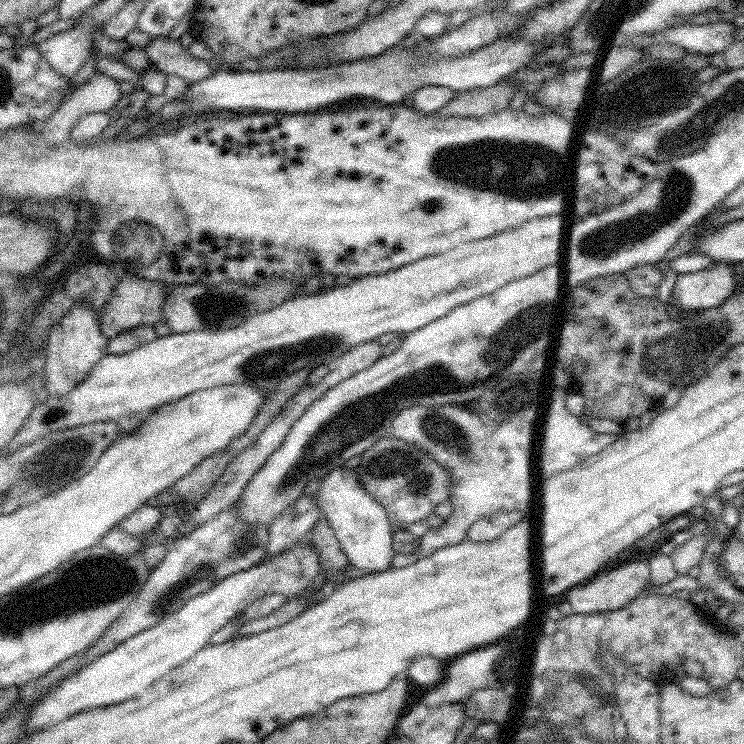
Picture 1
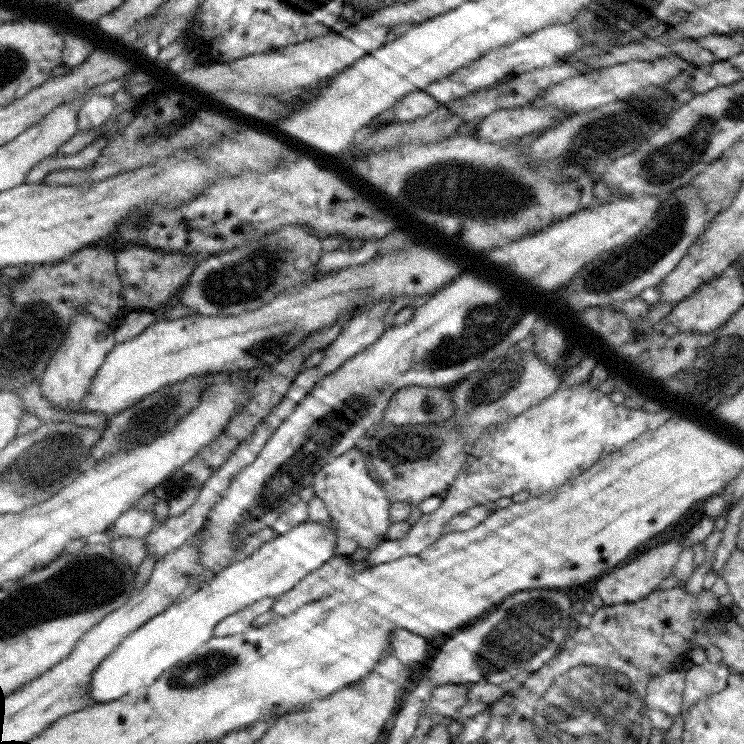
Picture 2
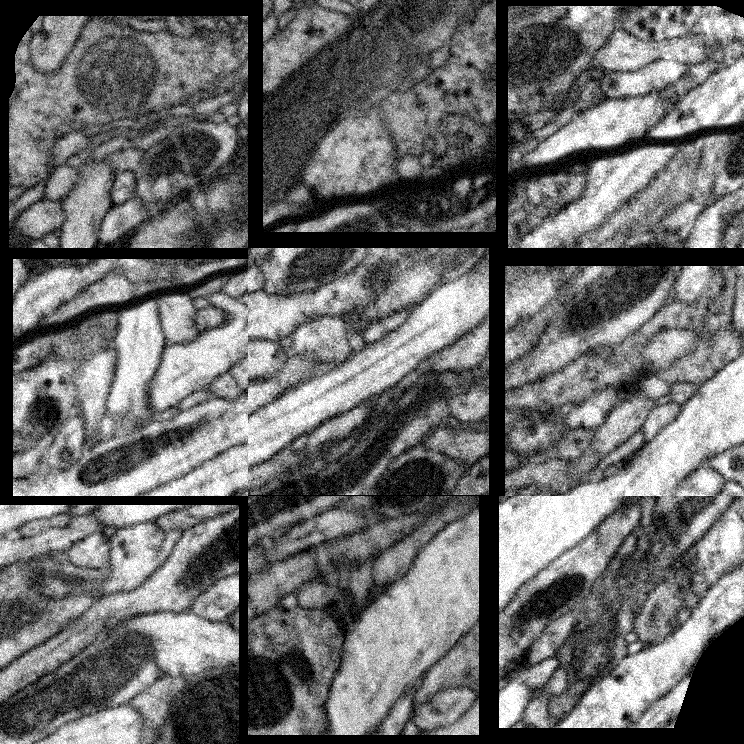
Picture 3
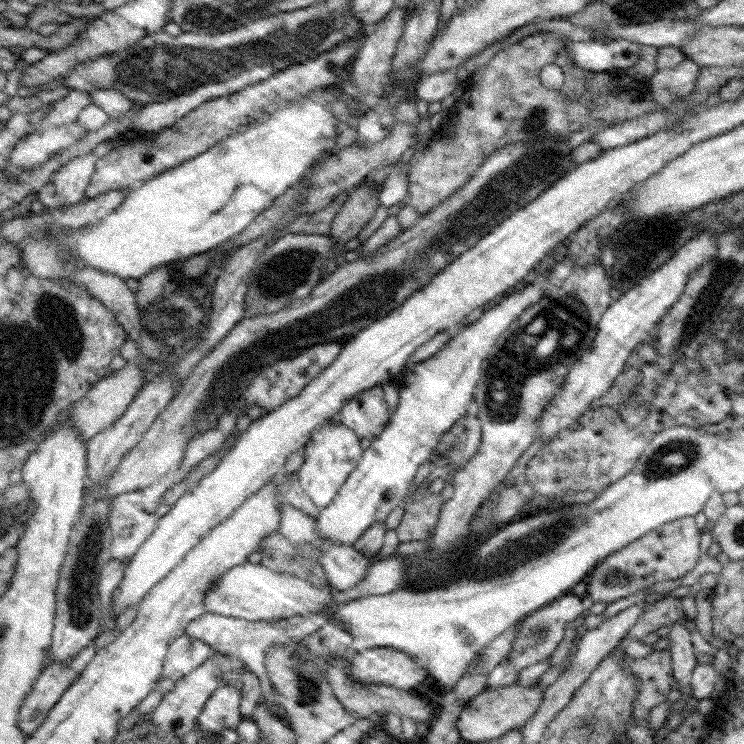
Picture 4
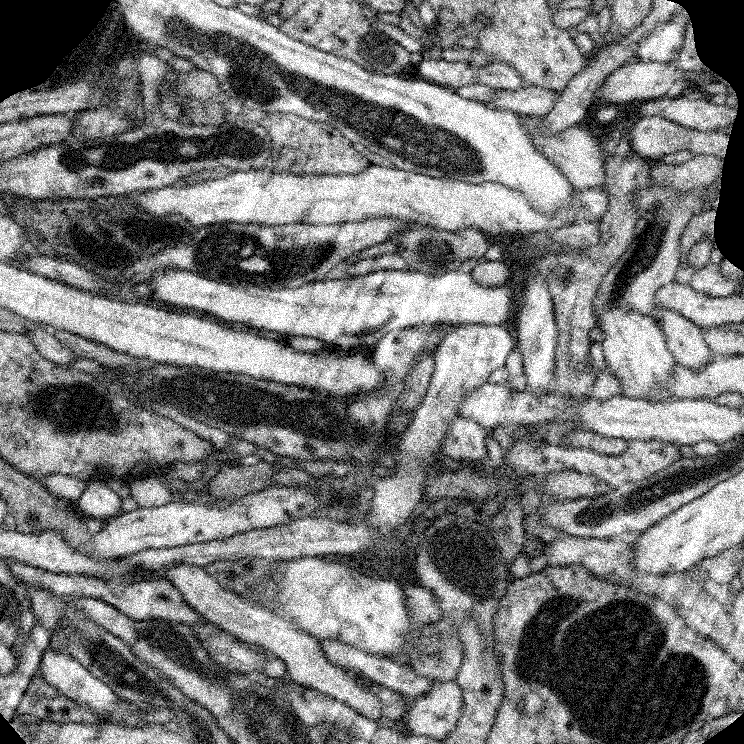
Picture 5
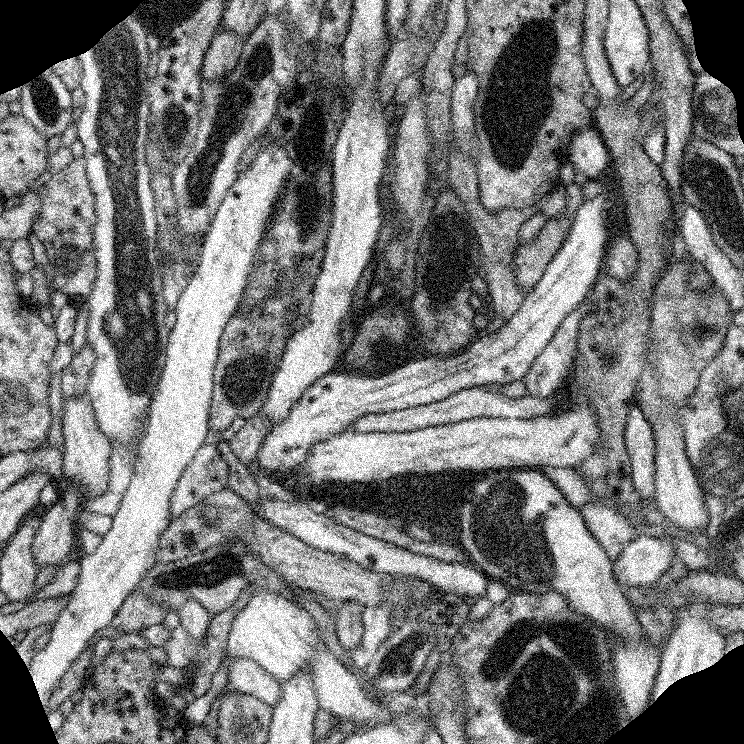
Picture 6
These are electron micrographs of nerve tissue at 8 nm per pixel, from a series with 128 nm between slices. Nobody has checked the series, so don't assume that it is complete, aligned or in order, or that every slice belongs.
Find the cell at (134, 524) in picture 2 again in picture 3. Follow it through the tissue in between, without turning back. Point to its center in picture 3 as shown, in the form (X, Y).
(92, 551)

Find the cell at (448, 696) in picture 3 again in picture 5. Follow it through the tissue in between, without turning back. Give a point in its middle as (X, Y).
(435, 713)

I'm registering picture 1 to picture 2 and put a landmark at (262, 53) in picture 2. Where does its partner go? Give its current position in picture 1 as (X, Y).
(276, 42)

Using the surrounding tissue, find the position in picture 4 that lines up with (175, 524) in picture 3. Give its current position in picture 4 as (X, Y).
(166, 495)

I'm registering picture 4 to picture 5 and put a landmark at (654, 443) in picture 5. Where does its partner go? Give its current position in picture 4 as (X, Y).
(139, 546)

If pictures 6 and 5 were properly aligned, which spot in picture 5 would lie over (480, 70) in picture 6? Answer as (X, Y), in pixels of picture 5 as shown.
(51, 365)

